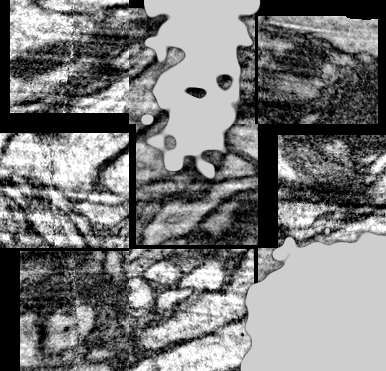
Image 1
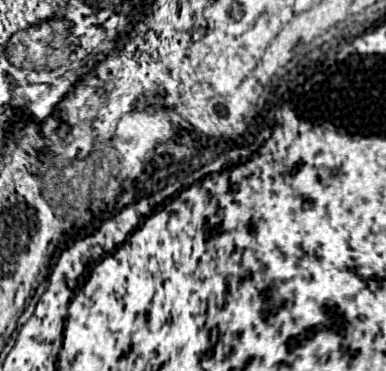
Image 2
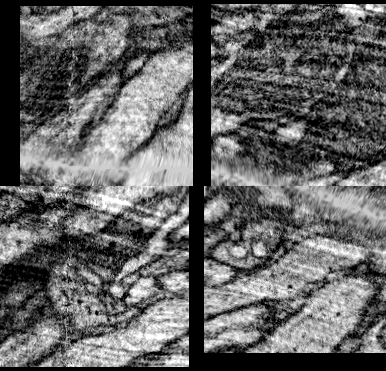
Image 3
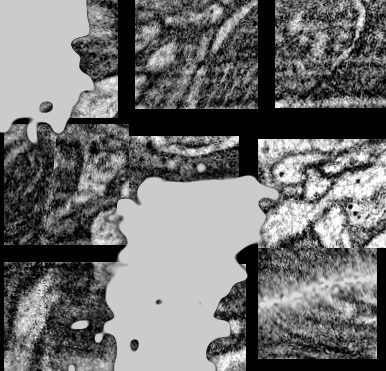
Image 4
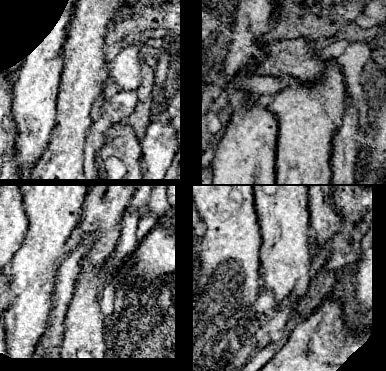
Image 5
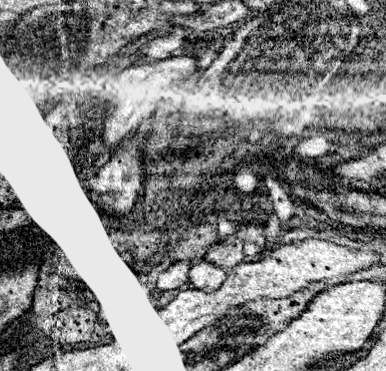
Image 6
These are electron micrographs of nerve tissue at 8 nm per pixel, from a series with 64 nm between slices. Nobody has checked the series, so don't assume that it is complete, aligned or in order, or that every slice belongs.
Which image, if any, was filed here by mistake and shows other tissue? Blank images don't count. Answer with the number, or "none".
2

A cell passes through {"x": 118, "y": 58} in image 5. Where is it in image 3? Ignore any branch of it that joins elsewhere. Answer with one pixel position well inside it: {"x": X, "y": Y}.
{"x": 141, "y": 291}

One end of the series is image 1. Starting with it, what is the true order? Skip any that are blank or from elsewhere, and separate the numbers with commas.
1, 5, 3, 6, 4

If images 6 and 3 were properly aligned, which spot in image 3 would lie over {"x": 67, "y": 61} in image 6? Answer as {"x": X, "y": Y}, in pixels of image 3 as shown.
{"x": 75, "y": 80}

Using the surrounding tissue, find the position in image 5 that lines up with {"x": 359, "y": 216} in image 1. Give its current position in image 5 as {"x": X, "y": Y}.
{"x": 65, "y": 274}

